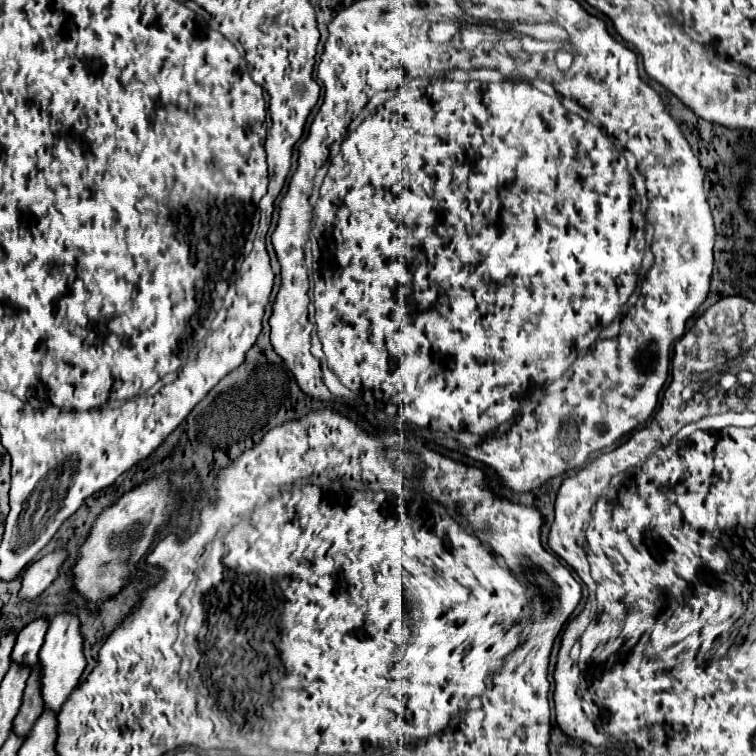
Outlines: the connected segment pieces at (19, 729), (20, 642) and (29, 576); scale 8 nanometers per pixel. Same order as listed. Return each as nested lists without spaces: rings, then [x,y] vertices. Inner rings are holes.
[[[38,666],[32,670],[30,678],[28,678],[28,684],[26,684],[26,690],[24,690],[24,702],[20,706],[20,712],[18,716],[14,718],[14,732],[20,736],[20,738],[28,738],[28,732],[32,730],[36,718],[42,714],[44,710],[44,702],[40,698],[40,684],[38,684]]]
[[[38,618],[32,624],[28,624],[16,636],[16,646],[12,650],[10,660],[14,664],[26,664],[32,670],[38,664],[38,652],[40,652],[42,642],[44,642],[46,628],[48,628],[48,622],[44,618]]]
[[[56,550],[48,556],[44,556],[42,560],[32,562],[22,576],[22,588],[18,592],[18,598],[28,600],[28,602],[38,598],[58,576],[58,568],[64,560],[66,560],[66,552]]]

